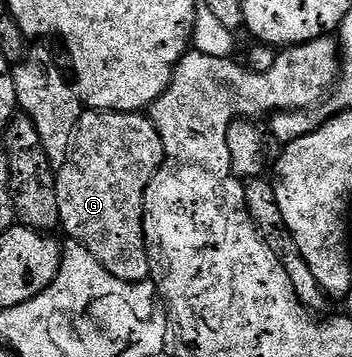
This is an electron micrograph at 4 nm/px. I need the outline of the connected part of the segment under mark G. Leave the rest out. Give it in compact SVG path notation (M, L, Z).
M84 110L76 124L66 162L59 165L56 172L60 228L68 231L69 241L86 246L105 270L122 282L139 284L149 279L148 247L144 241L144 195L163 161L162 138L147 115Z

